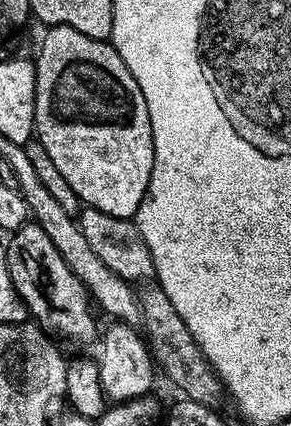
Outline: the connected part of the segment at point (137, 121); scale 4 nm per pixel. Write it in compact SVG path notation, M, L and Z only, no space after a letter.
M53 26L46 32L48 34L44 36L43 43L39 46L39 55L34 55L33 58L35 63L35 134L37 142L39 138L44 152L47 153L44 154L46 161L51 162L53 168L57 168L57 172L61 172L61 176L65 176L69 188L73 188L73 192L79 197L83 206L92 206L101 212L109 212L109 216L134 219L135 214L139 211L141 200L147 196L149 180L153 172L153 160L155 159L153 132L151 131L149 108L145 104L145 96L141 92L137 80L133 80L133 72L129 72L125 60L121 60L121 56L110 41L102 38L90 38L77 32L77 28L69 28L68 26Z

